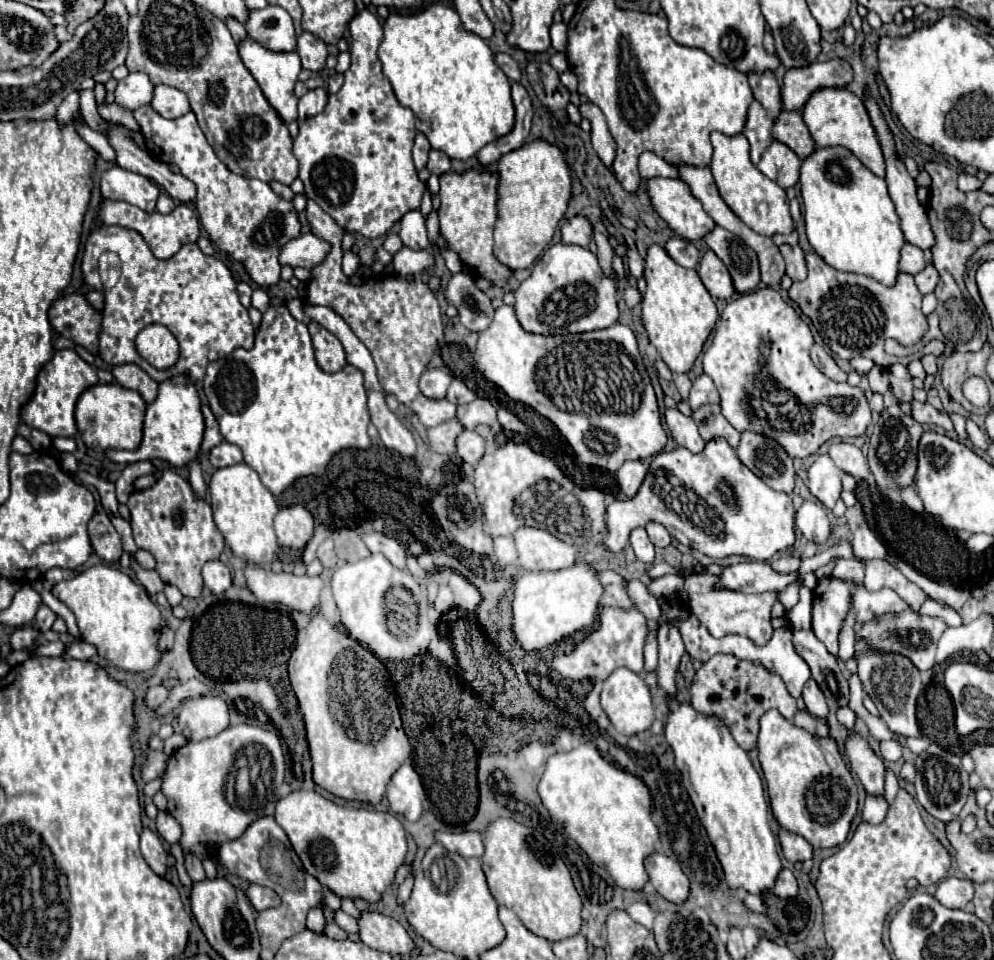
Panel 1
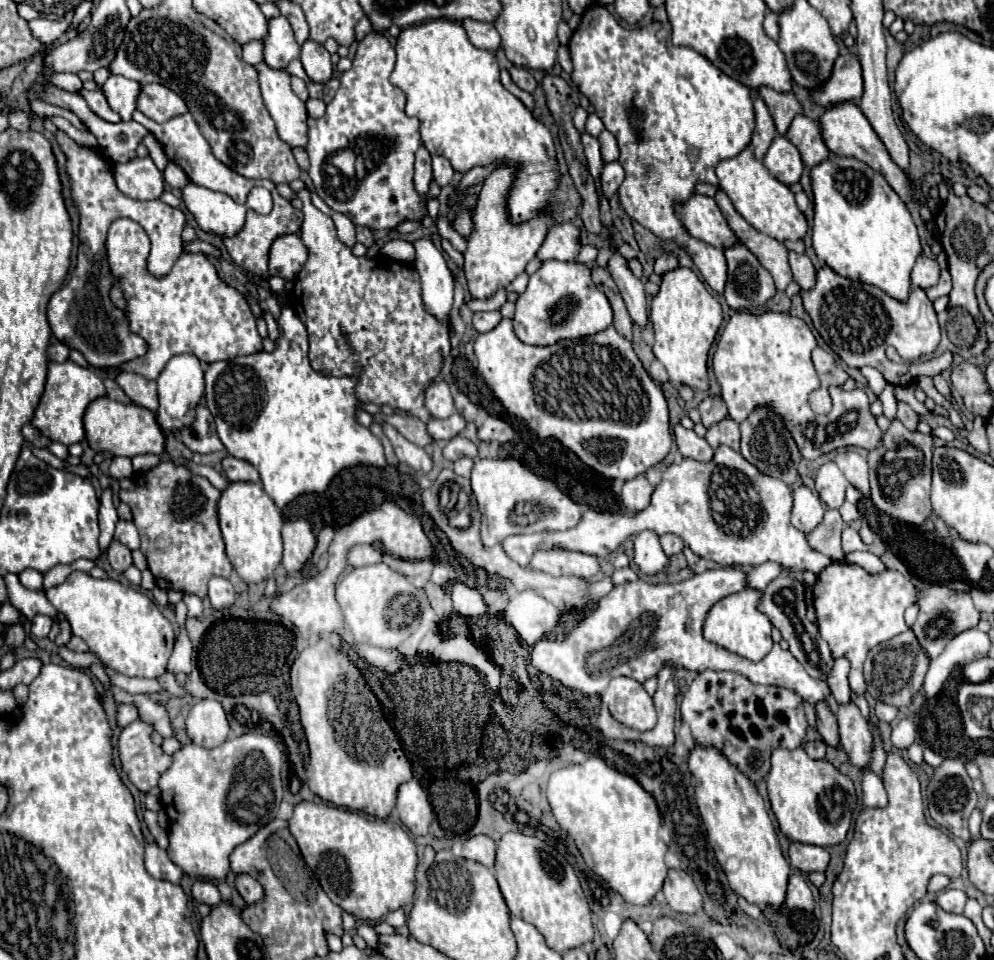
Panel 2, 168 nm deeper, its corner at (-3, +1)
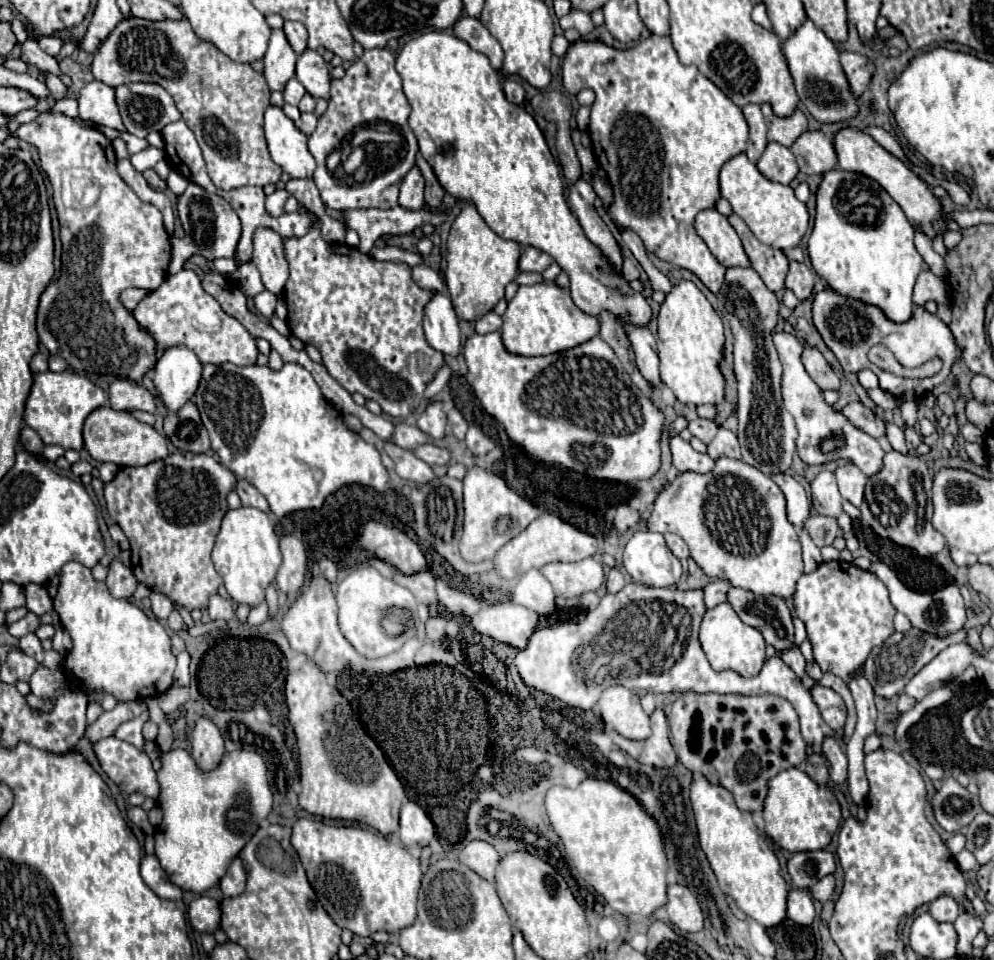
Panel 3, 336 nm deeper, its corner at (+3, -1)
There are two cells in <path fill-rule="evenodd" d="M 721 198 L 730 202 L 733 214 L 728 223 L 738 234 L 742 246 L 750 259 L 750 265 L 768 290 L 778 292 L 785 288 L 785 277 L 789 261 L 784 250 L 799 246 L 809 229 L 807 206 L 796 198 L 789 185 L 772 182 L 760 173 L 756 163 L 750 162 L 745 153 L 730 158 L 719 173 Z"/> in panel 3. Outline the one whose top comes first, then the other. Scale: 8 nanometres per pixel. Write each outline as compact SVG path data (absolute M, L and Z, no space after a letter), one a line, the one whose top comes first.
M743 153L722 165L719 187L721 198L730 202L733 213L744 220L760 242L783 251L799 246L809 229L809 214L807 206L796 198L791 186L768 180L760 173L756 163L750 162Z
M736 213L728 215L728 223L738 234L742 246L750 259L750 265L768 290L778 292L785 288L785 277L788 273L789 261L783 250L772 248L756 239L754 233L746 226L744 220Z

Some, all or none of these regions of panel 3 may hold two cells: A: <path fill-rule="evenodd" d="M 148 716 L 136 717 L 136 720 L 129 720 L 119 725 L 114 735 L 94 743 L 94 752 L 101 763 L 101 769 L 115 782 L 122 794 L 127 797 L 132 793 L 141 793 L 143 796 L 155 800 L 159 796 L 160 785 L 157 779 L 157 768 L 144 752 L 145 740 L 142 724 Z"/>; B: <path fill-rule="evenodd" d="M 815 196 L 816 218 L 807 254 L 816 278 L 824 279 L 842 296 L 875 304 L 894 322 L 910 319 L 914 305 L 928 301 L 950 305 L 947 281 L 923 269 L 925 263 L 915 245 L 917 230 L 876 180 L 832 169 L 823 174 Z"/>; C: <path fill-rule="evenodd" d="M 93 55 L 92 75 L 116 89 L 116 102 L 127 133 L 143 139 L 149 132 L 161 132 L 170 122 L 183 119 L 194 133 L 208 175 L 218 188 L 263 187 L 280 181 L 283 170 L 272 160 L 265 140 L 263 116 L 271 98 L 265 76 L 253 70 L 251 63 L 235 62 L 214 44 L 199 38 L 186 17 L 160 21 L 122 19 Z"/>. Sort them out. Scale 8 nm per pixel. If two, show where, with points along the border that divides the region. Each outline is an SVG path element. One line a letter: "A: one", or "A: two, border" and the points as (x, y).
A: two, border (112, 735), (127, 742), (141, 749)
B: two, border (923, 269), (917, 276), (912, 289), (912, 302), (914, 304)
C: two, border (115, 88), (122, 83), (130, 82), (157, 83), (171, 97), (182, 118)

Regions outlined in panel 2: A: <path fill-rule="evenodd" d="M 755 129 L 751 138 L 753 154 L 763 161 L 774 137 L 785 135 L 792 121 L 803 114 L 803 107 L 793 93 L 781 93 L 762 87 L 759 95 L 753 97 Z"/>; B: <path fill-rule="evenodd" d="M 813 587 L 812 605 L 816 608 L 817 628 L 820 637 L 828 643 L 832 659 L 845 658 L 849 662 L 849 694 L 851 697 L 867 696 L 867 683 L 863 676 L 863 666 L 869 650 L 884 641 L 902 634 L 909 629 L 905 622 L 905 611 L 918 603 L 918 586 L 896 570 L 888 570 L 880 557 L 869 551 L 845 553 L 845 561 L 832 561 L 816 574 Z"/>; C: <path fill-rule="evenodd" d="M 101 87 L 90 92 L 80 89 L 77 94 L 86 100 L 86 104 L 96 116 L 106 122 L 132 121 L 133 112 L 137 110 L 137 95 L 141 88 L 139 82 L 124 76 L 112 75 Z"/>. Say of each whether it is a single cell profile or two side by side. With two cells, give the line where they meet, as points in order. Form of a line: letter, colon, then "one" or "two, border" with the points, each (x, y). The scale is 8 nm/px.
A: two, border (758, 95), (763, 99), (778, 133)
B: two, border (845, 561), (856, 563), (872, 573), (887, 569)
C: two, border (101, 89), (100, 91), (107, 104), (121, 120)

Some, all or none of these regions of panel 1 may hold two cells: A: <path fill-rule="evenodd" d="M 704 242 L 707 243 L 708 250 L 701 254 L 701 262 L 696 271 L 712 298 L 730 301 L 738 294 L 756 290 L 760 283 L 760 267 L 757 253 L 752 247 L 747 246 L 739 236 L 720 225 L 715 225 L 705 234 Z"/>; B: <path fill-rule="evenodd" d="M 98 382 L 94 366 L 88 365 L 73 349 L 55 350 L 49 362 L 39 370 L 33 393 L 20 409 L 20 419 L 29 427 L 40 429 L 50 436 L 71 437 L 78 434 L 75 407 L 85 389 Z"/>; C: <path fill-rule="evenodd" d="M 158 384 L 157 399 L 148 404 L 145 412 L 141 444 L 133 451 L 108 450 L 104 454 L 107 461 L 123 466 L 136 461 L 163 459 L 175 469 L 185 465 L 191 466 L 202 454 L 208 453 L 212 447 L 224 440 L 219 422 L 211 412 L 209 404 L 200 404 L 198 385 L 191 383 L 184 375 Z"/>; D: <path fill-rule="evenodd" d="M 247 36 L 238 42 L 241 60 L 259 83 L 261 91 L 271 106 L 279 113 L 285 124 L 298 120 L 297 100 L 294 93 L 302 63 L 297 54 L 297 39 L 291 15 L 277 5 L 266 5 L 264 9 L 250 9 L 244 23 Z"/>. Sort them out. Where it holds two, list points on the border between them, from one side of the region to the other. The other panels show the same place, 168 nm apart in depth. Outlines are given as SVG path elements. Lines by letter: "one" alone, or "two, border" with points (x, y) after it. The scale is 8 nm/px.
A: two, border (708, 250), (725, 265), (732, 279), (732, 285), (738, 293)
B: one
C: two, border (202, 405), (204, 430), (199, 447), (202, 453)
D: two, border (247, 36), (255, 38), (271, 50), (295, 50)

